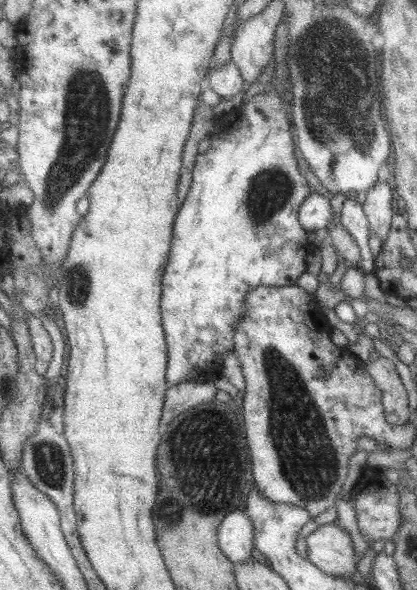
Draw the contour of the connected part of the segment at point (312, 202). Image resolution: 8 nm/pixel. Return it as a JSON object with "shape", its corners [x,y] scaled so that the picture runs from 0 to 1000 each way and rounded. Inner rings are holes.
{"shape":[[[746,324],[715,351],[712,371],[717,381],[739,395],[775,388],[794,369],[789,331],[777,325]]]}

